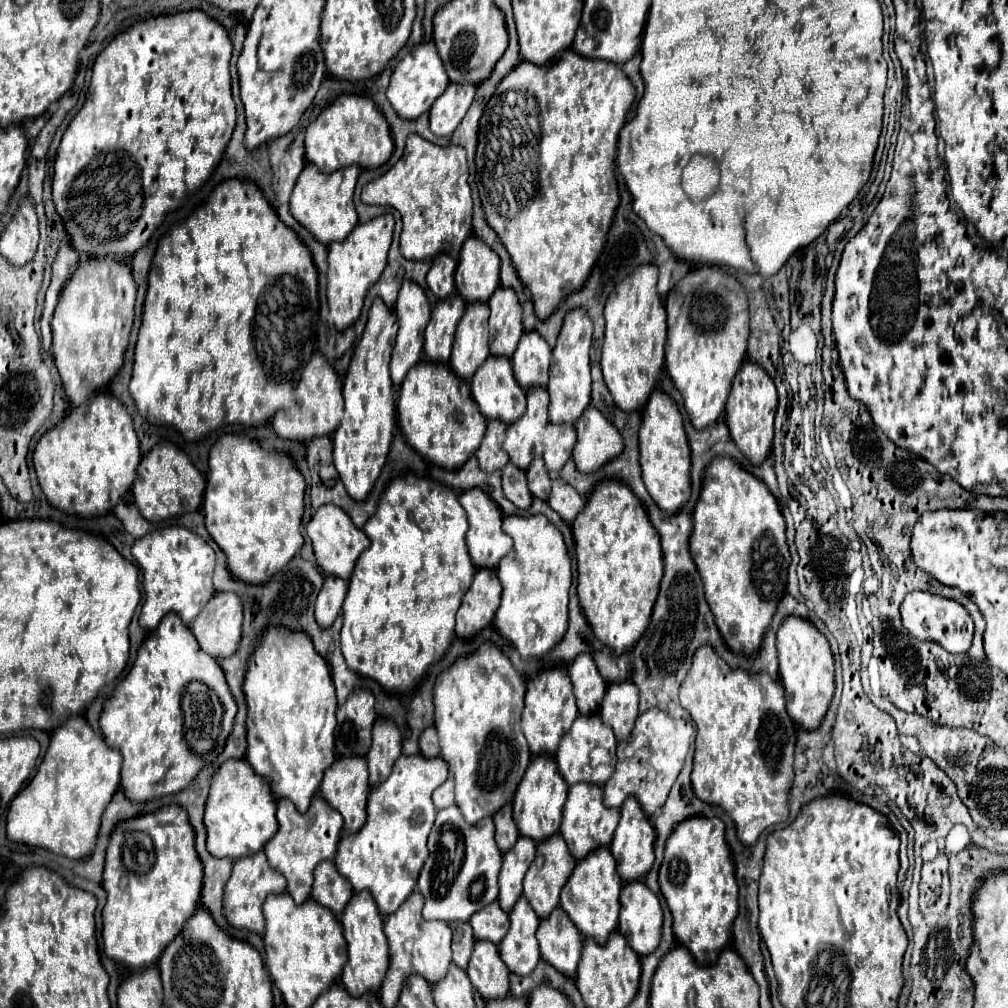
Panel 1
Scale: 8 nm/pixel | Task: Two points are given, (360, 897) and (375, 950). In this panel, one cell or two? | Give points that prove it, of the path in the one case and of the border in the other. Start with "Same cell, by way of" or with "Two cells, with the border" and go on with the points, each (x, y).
Same cell, by way of (371, 914), (368, 952)

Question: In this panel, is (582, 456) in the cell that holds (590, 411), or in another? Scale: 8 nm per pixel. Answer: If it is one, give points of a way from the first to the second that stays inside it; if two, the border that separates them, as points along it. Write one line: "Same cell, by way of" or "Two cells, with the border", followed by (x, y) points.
Same cell, by way of (592, 438)

